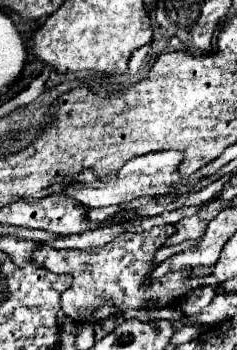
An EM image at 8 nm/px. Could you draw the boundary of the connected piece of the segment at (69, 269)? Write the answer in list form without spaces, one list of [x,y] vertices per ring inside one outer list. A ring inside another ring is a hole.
[[[172,224],[154,226],[152,230],[146,230],[142,234],[120,234],[112,244],[106,244],[104,248],[98,248],[98,250],[88,250],[88,252],[54,250],[44,244],[40,246],[40,250],[36,250],[38,256],[34,260],[36,264],[48,268],[50,272],[74,276],[76,282],[72,282],[72,286],[62,294],[62,310],[66,312],[66,316],[70,316],[74,322],[98,322],[108,318],[116,310],[122,312],[126,308],[140,308],[148,304],[148,300],[152,300],[152,304],[162,308],[162,306],[174,304],[176,298],[180,298],[182,280],[190,276],[190,270],[172,272],[168,274],[168,280],[151,280],[147,285],[144,280],[148,272],[152,272],[154,252],[164,244],[166,234],[168,236],[172,234]],[[98,310],[100,314],[94,314]]]

